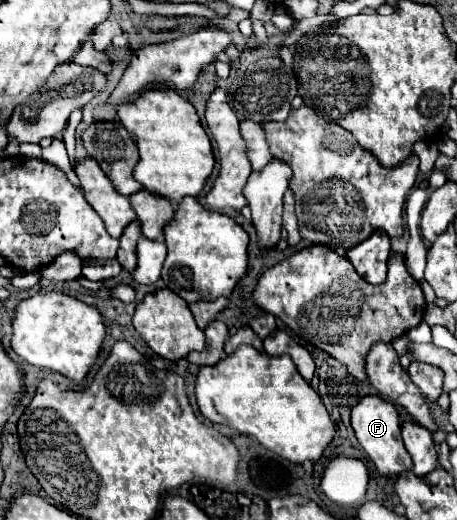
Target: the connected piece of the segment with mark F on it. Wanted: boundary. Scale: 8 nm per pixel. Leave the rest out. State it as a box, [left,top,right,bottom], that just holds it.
[351,396,413,476]

